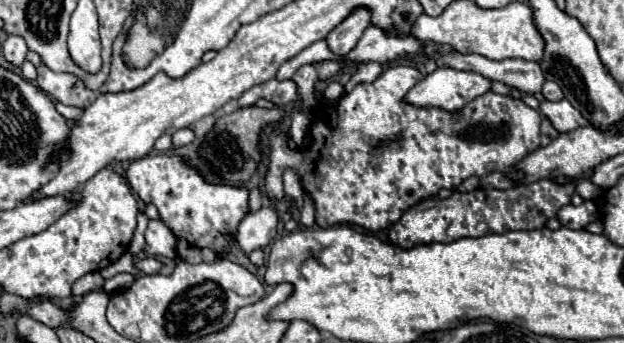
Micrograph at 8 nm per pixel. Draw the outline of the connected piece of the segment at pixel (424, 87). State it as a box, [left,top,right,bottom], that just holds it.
[403,67,491,111]

